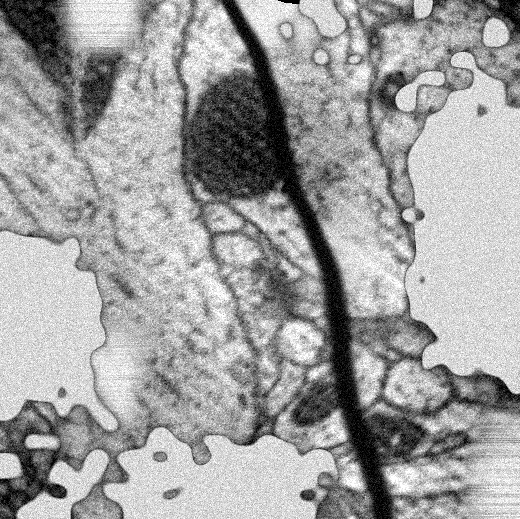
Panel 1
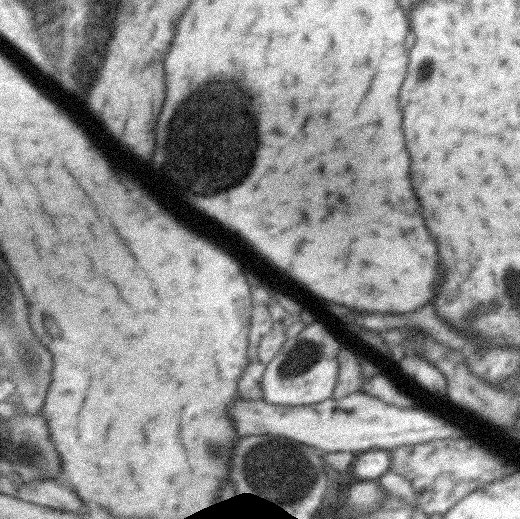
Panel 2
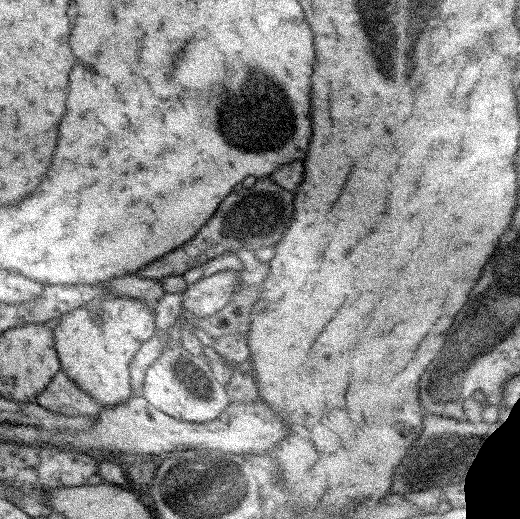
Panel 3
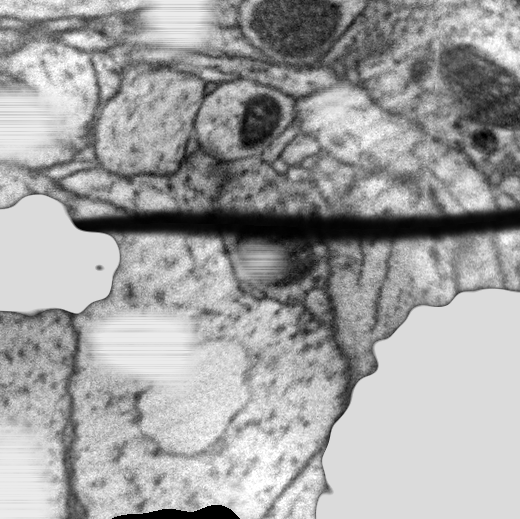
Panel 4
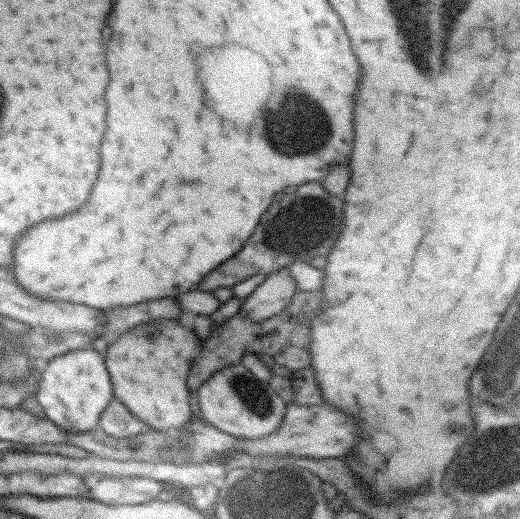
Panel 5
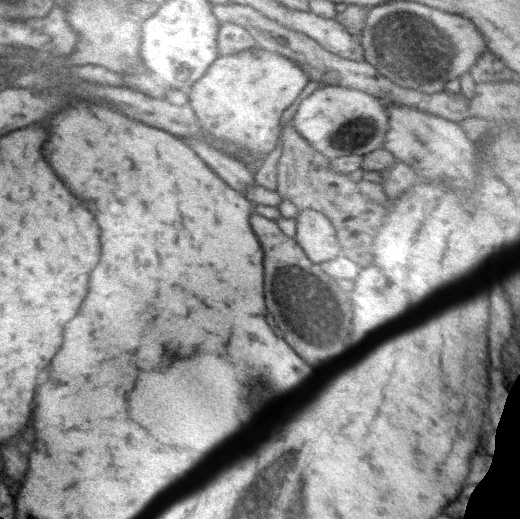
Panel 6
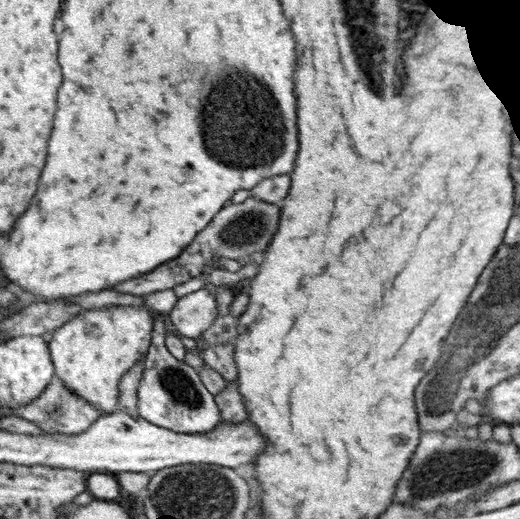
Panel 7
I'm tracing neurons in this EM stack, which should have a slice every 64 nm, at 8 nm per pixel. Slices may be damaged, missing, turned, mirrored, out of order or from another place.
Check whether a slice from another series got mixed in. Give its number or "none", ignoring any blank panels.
none

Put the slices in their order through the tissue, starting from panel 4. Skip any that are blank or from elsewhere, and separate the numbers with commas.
4, 6, 5, 3, 7, 2, 1

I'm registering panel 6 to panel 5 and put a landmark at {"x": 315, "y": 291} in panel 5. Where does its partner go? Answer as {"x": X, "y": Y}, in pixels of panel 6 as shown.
{"x": 351, "y": 257}

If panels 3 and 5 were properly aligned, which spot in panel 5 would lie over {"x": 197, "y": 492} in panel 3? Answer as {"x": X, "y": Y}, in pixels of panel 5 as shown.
{"x": 258, "y": 503}

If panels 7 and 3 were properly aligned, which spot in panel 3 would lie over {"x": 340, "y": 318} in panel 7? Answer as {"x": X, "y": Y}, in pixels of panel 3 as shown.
{"x": 348, "y": 306}

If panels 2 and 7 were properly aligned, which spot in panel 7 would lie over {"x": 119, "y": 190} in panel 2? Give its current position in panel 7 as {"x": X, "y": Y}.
{"x": 369, "y": 230}

